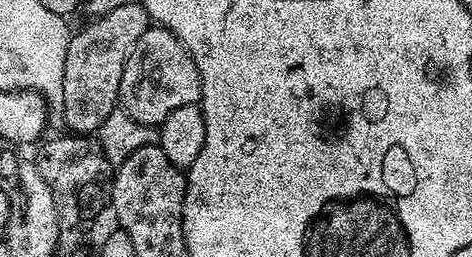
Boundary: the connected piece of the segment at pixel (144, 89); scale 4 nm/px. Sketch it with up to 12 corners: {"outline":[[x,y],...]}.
{"outline":[[149,26],[122,69],[119,106],[159,125],[199,102],[198,65]]}

